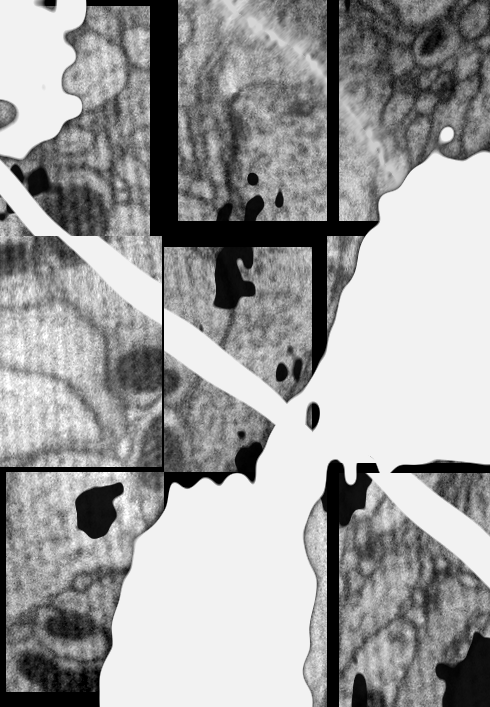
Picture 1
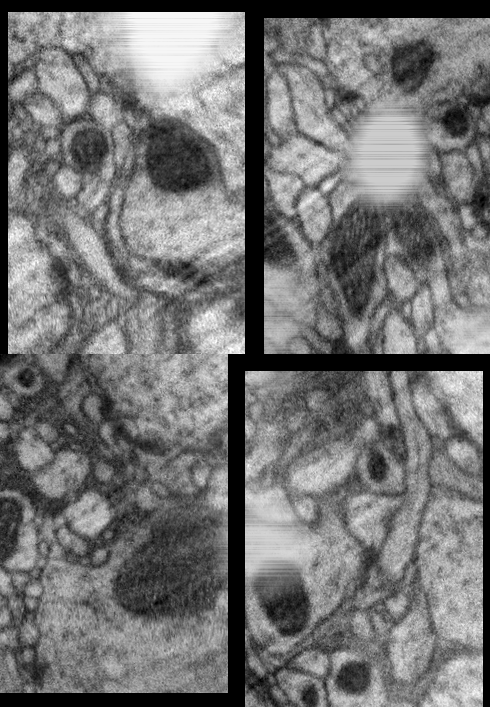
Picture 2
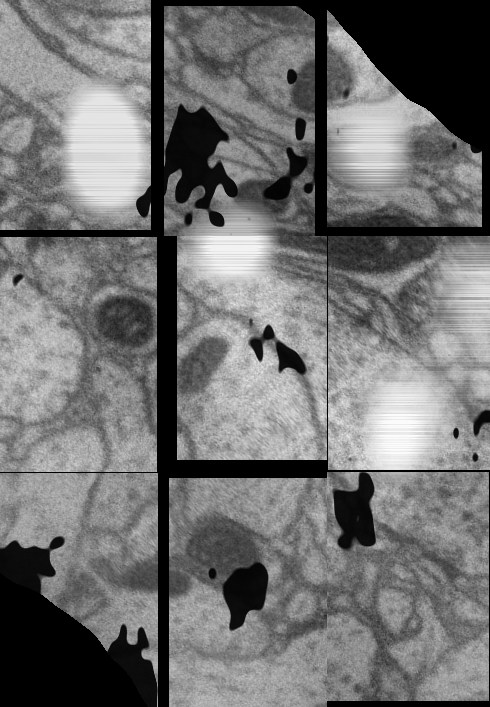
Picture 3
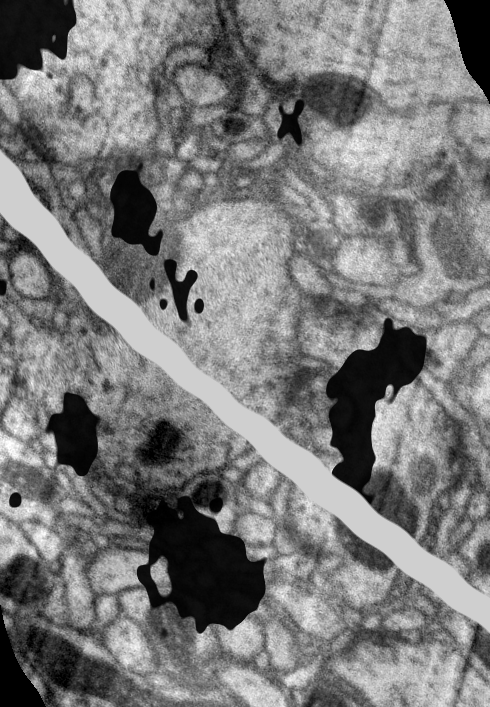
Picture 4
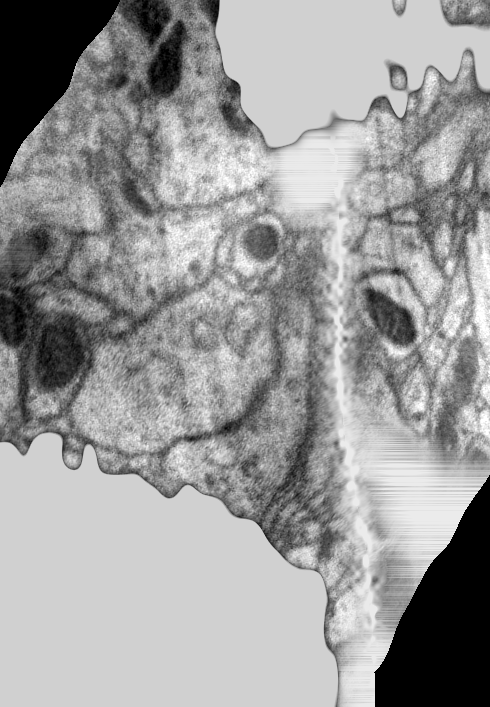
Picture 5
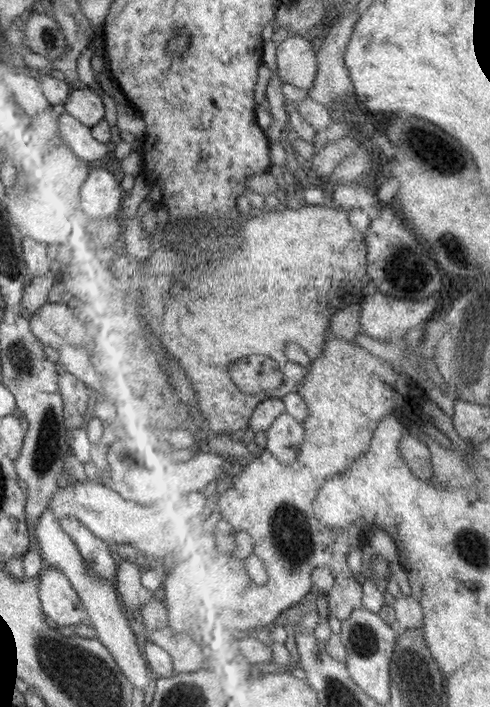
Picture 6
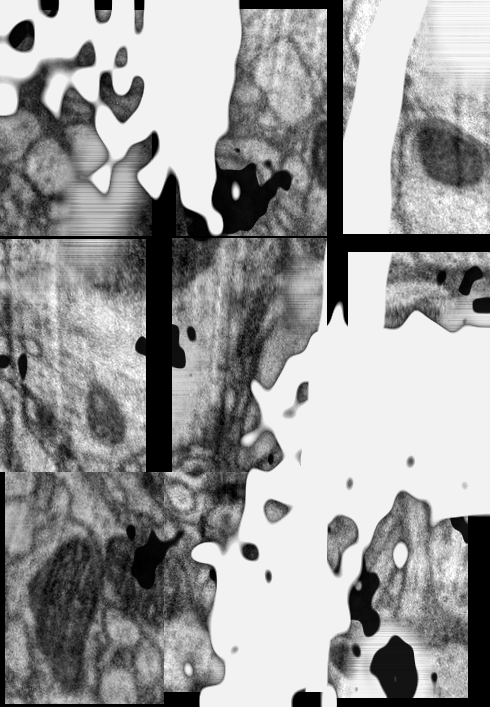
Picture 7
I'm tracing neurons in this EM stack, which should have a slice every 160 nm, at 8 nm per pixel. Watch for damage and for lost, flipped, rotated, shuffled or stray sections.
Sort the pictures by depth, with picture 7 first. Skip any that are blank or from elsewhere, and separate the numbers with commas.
7, 2, 4, 6, 5, 3, 1

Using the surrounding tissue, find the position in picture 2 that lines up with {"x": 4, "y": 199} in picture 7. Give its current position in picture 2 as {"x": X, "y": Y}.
{"x": 46, "y": 533}

